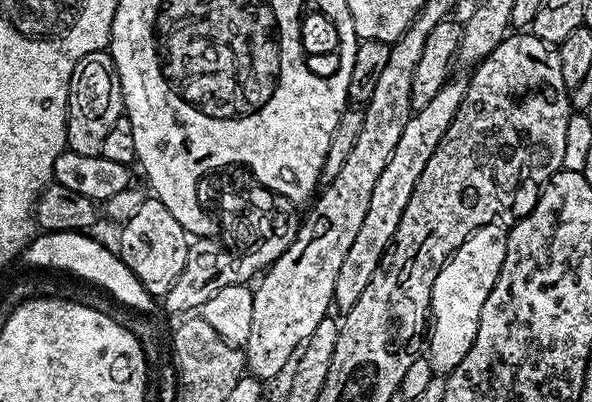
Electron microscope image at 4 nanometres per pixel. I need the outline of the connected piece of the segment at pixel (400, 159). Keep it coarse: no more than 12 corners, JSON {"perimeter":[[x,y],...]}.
{"perimeter":[[467,79],[415,109],[338,270],[334,304],[370,286]]}

